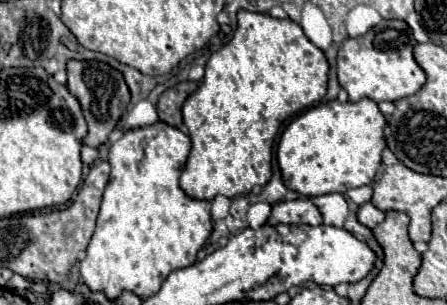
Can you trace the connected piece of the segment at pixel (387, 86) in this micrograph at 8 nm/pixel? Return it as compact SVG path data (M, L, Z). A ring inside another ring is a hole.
M381 21L361 37L347 37L339 45L337 75L339 85L349 93L349 101L369 97L373 101L397 101L417 93L425 85L425 73L413 59L413 31L405 21Z

